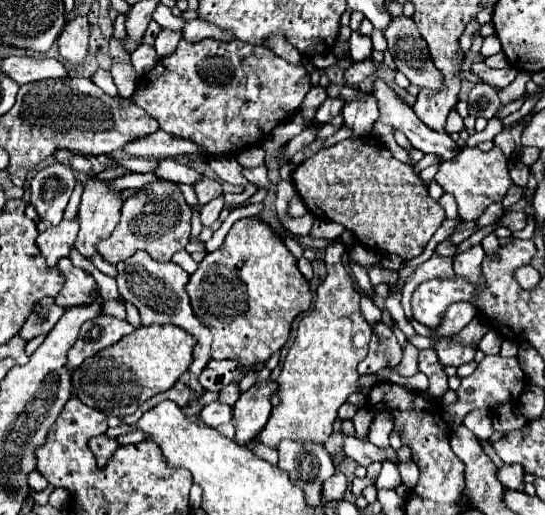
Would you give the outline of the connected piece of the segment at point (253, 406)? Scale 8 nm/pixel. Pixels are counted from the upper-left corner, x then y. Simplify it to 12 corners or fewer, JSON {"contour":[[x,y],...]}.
{"contour":[[259,381],[233,405],[235,439],[247,445],[267,423],[279,385]]}

